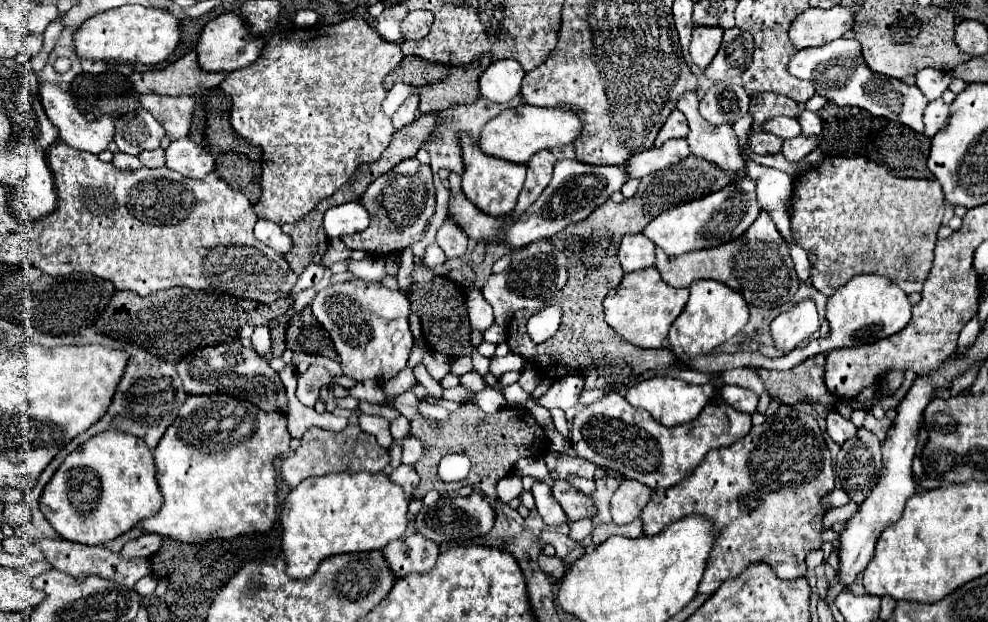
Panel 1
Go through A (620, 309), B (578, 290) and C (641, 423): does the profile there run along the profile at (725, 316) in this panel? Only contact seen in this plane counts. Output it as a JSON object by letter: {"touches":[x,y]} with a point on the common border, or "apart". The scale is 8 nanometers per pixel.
{"A":{"touches":[678,315]},"B":{"touches":[671,350]},"C":"apart"}

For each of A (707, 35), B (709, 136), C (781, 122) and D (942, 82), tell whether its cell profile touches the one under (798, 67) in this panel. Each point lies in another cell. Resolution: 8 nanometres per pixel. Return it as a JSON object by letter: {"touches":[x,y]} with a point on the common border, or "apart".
{"A":"apart","B":"apart","C":"apart","D":{"touches":[921,92]}}

